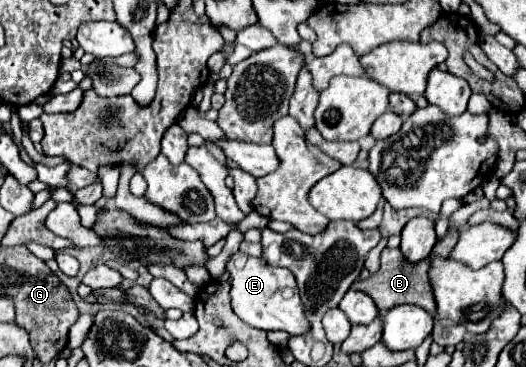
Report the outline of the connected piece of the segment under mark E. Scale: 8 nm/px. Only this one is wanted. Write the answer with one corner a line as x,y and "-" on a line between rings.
237,252
227,262
227,272
231,274
231,306
243,322
265,332
283,330
289,336
307,334
309,320
305,318
297,282
289,270
269,266
263,258
253,258

